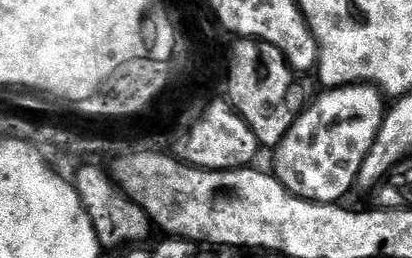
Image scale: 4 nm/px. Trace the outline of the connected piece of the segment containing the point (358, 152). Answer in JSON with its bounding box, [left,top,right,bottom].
[273,85,385,204]

